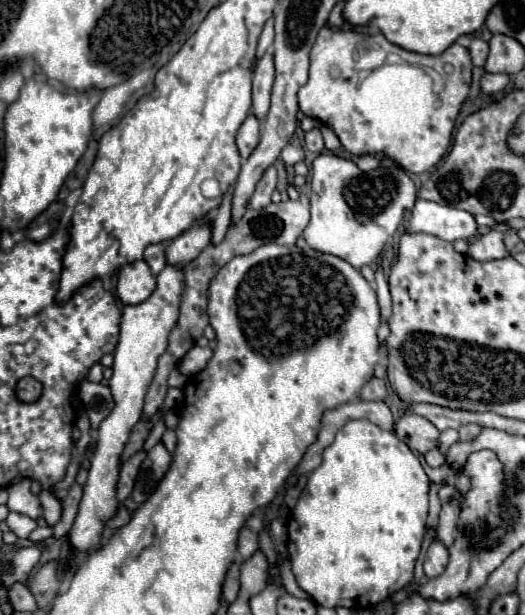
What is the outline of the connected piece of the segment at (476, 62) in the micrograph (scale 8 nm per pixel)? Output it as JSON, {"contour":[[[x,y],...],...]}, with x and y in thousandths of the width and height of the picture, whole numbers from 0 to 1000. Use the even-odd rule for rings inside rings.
{"contour":[[[901,62],[897,75],[893,75],[893,88],[897,88],[901,107],[920,107],[928,98],[928,88],[931,88],[931,72],[916,62]]]}

